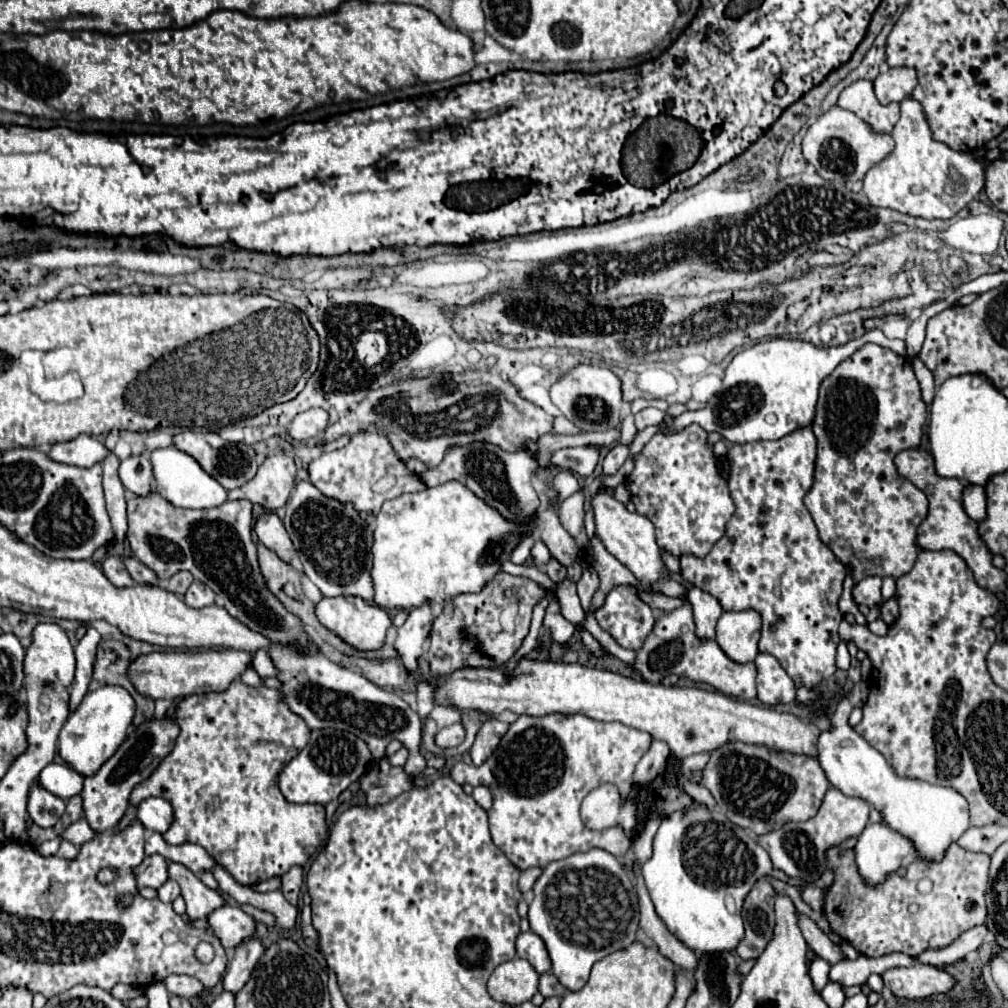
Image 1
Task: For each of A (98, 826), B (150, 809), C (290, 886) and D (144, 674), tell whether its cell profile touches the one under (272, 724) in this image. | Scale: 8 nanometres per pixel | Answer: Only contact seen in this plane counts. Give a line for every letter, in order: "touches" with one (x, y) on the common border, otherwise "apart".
A: touches (160, 761)
B: touches (164, 800)
C: touches (290, 868)
D: touches (208, 692)

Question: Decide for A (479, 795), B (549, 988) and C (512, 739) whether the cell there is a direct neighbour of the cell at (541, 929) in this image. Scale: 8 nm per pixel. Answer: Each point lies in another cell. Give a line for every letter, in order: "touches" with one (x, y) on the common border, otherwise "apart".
A: apart
B: touches (558, 979)
C: touches (584, 851)

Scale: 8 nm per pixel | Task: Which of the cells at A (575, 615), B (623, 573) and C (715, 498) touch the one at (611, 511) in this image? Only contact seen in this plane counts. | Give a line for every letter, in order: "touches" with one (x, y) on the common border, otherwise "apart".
A: apart
B: touches (617, 558)
C: touches (654, 528)

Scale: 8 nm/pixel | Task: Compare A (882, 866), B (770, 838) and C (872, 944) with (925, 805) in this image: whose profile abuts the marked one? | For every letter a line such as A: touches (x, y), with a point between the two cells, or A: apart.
A: touches (904, 836)
B: touches (850, 795)
C: touches (942, 855)

